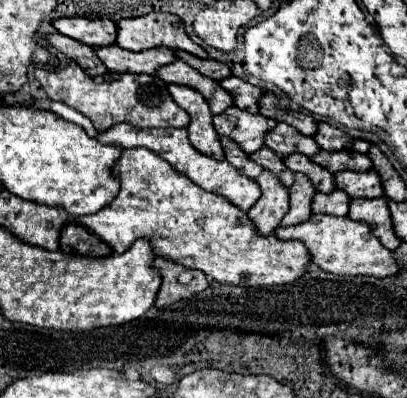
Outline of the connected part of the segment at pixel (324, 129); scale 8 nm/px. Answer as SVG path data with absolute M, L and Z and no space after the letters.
M319 122L315 142L327 152L333 152L333 150L357 150L357 152L367 154L369 148L371 148L371 142L349 138L349 134L345 134L343 130L339 130L339 128L335 128L335 126L327 124L327 122Z

